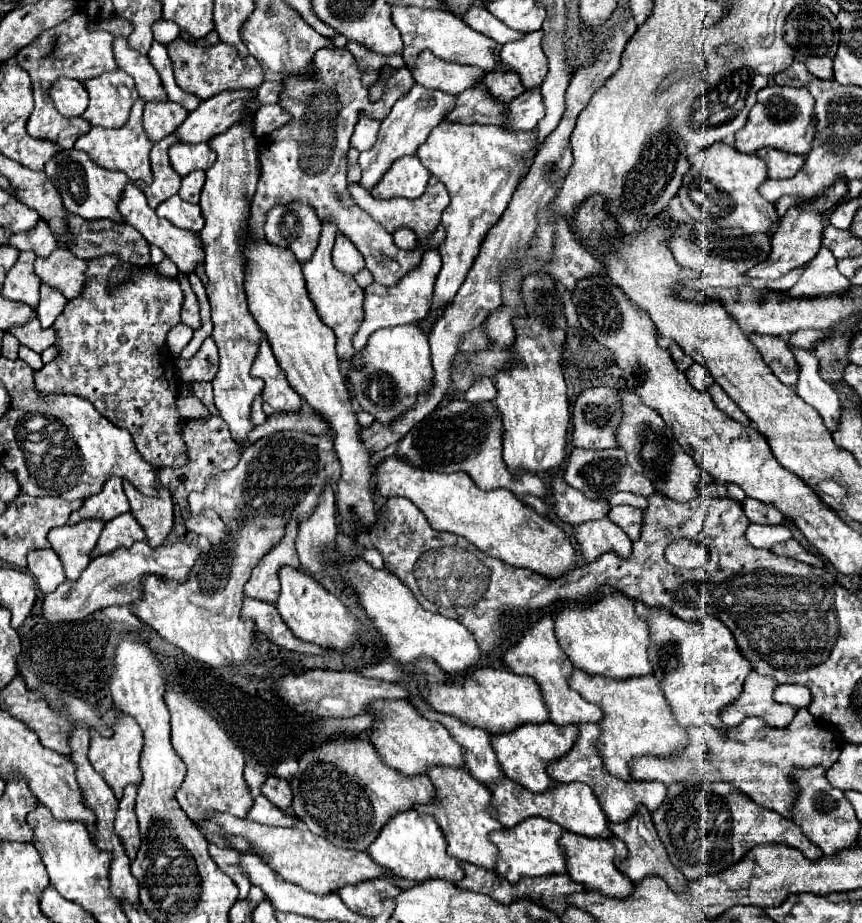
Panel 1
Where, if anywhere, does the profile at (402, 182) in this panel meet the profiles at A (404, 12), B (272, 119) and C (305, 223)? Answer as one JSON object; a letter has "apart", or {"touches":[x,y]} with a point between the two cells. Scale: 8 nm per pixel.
{"A":"apart","B":"apart","C":"apart"}

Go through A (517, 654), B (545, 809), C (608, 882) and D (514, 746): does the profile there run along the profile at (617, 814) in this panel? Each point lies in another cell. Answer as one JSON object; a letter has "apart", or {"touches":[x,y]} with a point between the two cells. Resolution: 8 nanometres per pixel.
{"A":{"touches":[588,723]},"B":{"touches":[592,791]},"C":"apart","D":{"touches":[561,757]}}

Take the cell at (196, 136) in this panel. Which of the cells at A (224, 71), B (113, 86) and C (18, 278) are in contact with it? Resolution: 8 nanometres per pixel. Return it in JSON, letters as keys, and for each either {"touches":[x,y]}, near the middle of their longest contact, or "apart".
{"A":{"touches":[228,90]},"B":"apart","C":"apart"}

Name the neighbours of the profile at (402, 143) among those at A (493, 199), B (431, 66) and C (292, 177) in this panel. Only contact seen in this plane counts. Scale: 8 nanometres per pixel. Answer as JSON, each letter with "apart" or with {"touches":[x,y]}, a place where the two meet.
{"A":{"touches":[427,135]},"B":{"touches":[436,89]},"C":{"touches":[396,101]}}

